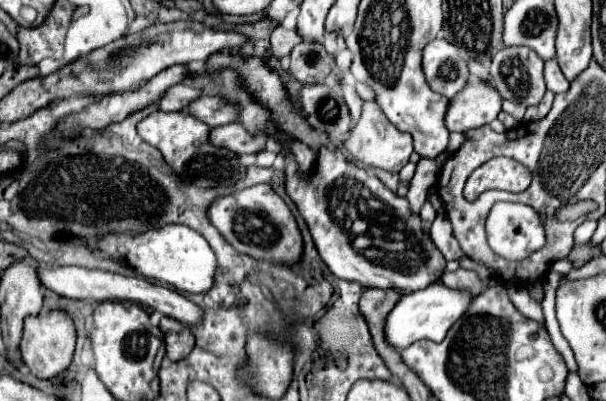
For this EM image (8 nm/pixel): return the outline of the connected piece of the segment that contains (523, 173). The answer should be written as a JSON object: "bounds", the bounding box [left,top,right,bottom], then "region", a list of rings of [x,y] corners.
{"bounds":[465,159,531,201],"region":[[[491,159],[477,167],[465,183],[465,199],[475,201],[487,189],[505,189],[521,193],[529,187],[531,173],[513,159]]]}

